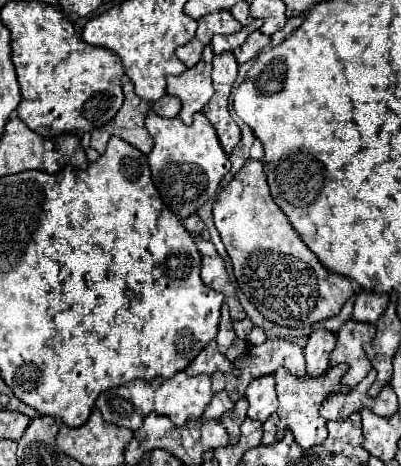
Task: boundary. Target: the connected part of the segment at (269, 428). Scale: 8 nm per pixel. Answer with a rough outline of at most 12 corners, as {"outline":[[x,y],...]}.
{"outline":[[272,413],[264,423],[264,445],[276,441],[278,415]]}

